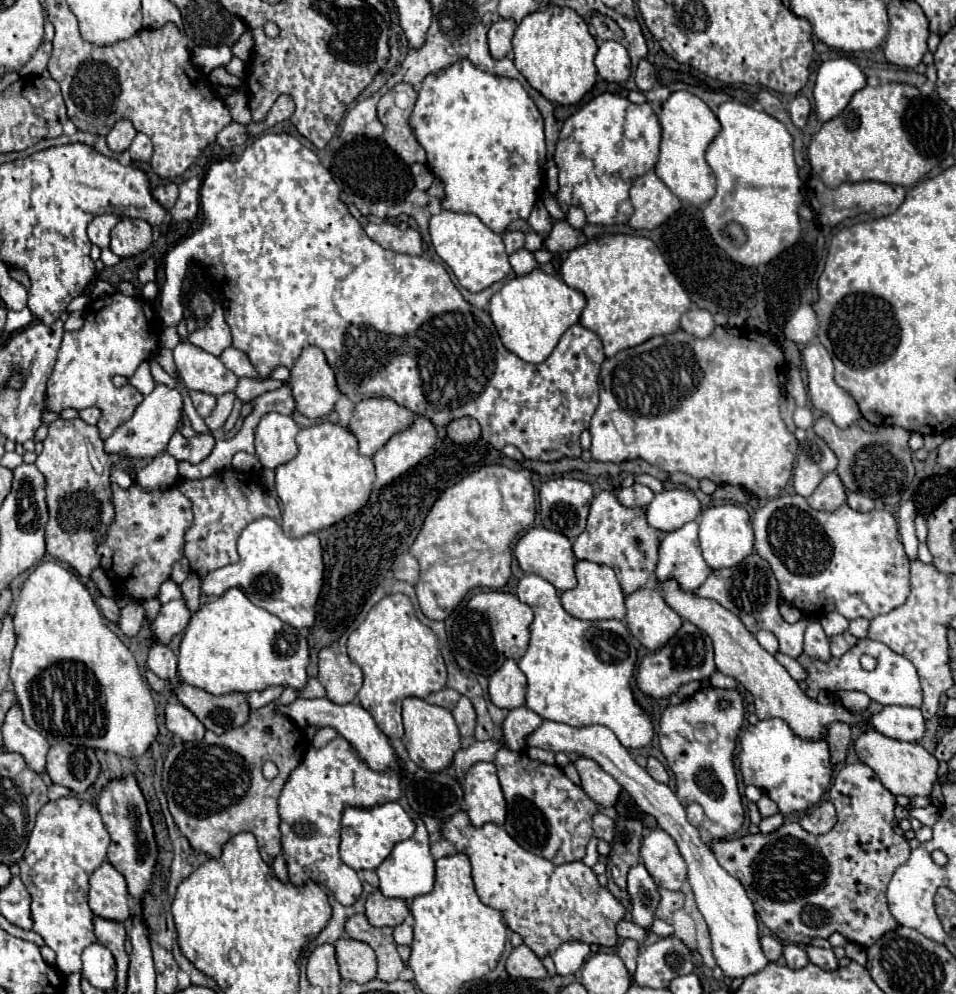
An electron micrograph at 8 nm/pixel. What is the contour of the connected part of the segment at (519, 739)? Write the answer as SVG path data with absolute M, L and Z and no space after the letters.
M516 707L508 713L502 731L504 731L504 741L508 749L512 751L522 751L526 749L526 737L534 733L542 723L542 717L528 707Z

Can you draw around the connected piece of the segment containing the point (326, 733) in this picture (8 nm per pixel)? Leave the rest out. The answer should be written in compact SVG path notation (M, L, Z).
M322 727L322 729L316 731L316 735L314 735L314 739L312 739L312 747L314 747L314 749L320 749L320 747L328 745L334 737L338 737L338 731L336 731L336 729L332 729L332 727Z

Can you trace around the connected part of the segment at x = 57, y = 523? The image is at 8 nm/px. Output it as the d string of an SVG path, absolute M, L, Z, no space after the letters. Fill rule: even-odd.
M56 419L50 423L48 429L48 437L44 439L44 449L36 459L36 467L46 475L48 479L48 509L50 509L50 521L46 527L46 549L50 555L54 555L56 559L68 563L78 575L80 579L86 583L88 591L94 595L102 615L110 621L118 625L120 619L120 607L114 599L104 597L98 593L98 589L94 589L92 581L90 581L90 573L92 569L96 569L100 565L100 557L96 555L96 543L104 537L108 525L114 519L114 507L112 507L112 489L110 489L110 465L122 461L120 455L106 455L104 447L102 447L102 439L98 433L96 425L88 425L82 419Z

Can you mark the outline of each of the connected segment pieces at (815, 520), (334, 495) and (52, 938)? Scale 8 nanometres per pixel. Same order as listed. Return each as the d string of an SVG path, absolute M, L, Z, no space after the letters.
M782 495L756 509L752 527L756 537L754 549L762 559L770 563L780 583L780 595L792 607L800 609L806 615L820 617L824 611L834 609L846 619L874 619L876 615L888 613L894 607L906 603L906 597L910 593L910 561L904 553L902 541L898 539L898 523L886 509L872 509L868 513L862 513L850 509L844 503L836 511L828 513L810 509L806 499L800 495Z
M324 421L304 427L296 435L296 443L298 455L276 467L276 491L282 503L284 533L290 537L304 537L356 513L368 501L376 473L372 459L358 453L356 437L336 423Z
M62 797L56 801L48 801L40 811L36 819L36 827L30 835L28 849L24 855L24 861L20 861L20 877L24 885L28 887L28 893L32 897L32 921L34 931L44 939L44 943L54 949L56 953L56 965L66 975L82 971L80 955L82 951L96 941L94 925L92 925L92 911L88 907L88 892L90 875L106 861L110 839L106 839L106 829L102 823L100 813L94 809L94 805L76 799L76 797Z

